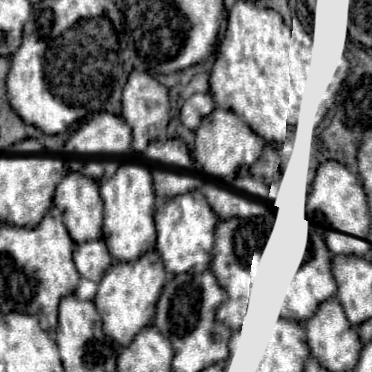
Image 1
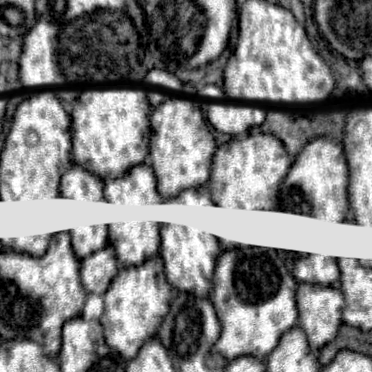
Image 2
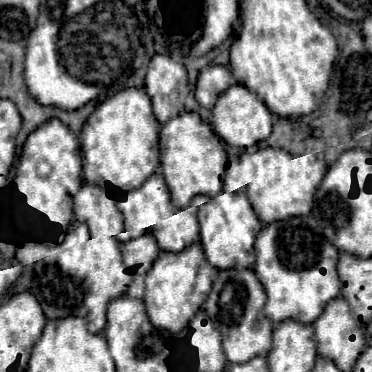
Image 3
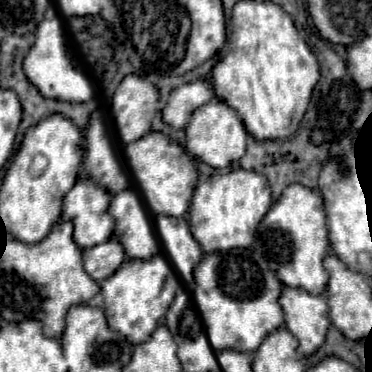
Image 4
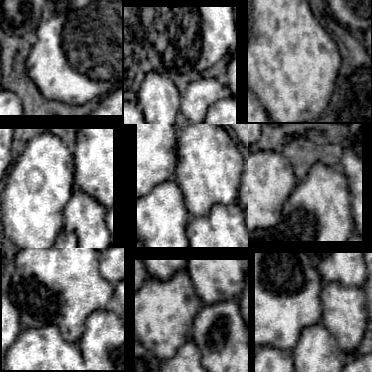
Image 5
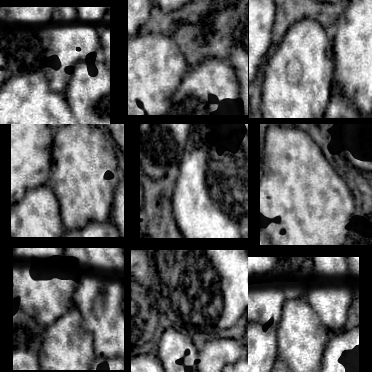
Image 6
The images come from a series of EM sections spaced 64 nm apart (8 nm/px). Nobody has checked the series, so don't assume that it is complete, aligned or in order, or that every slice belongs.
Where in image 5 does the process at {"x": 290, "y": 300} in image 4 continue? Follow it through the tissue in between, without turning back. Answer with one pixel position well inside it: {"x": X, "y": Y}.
{"x": 345, "y": 314}

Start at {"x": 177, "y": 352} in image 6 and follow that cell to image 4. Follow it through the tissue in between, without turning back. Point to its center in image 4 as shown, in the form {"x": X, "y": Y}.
{"x": 133, "y": 98}

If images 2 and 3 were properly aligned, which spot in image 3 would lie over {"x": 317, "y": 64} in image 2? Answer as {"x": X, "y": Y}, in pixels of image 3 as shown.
{"x": 318, "y": 32}

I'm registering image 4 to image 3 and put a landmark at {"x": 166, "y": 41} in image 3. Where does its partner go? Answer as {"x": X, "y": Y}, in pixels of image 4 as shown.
{"x": 141, "y": 58}

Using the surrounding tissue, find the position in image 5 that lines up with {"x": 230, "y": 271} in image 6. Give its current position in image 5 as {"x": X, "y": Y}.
{"x": 213, "y": 16}

